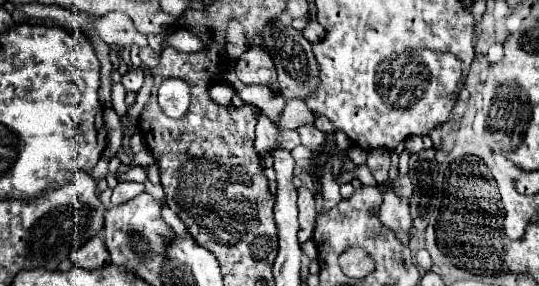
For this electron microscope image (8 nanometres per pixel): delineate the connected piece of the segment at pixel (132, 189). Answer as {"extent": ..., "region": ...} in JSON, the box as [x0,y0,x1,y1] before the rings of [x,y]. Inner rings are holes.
{"extent":[111,182,145,206],"region":[[[119,182],[119,184],[113,188],[111,204],[113,204],[113,206],[123,204],[123,202],[127,202],[129,198],[135,198],[137,194],[141,194],[143,190],[145,190],[143,184],[137,184],[137,182]]]}

